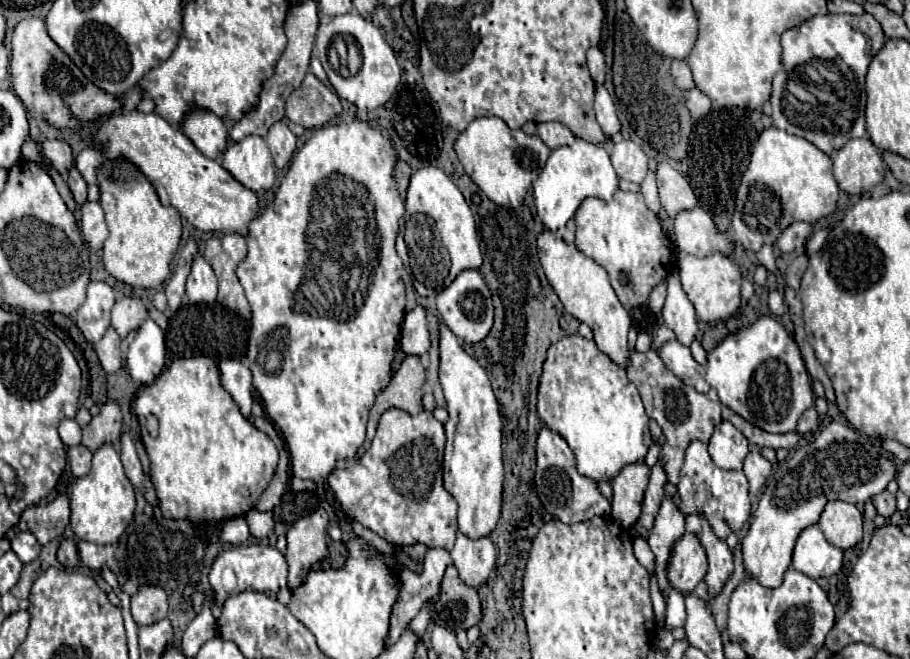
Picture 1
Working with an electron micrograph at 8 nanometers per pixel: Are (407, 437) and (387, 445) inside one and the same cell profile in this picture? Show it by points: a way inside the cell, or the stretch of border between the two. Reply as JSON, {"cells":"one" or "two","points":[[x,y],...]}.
{"cells":"one","points":[[397,438]]}

